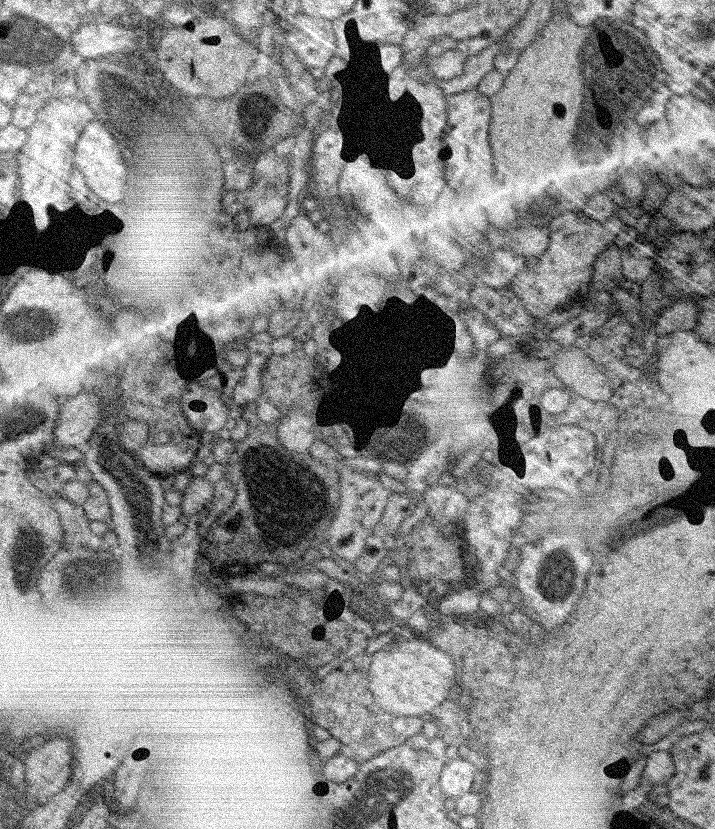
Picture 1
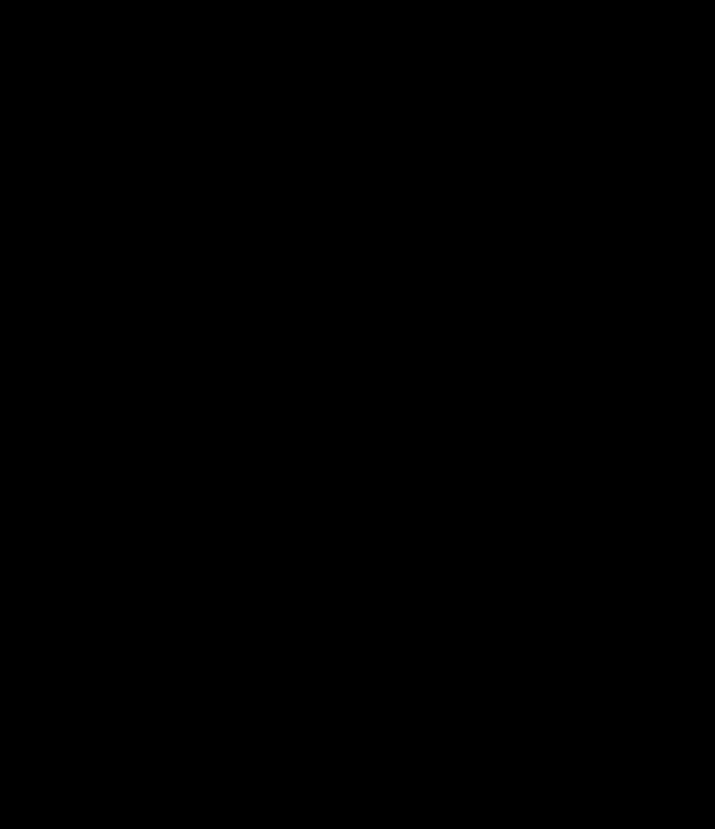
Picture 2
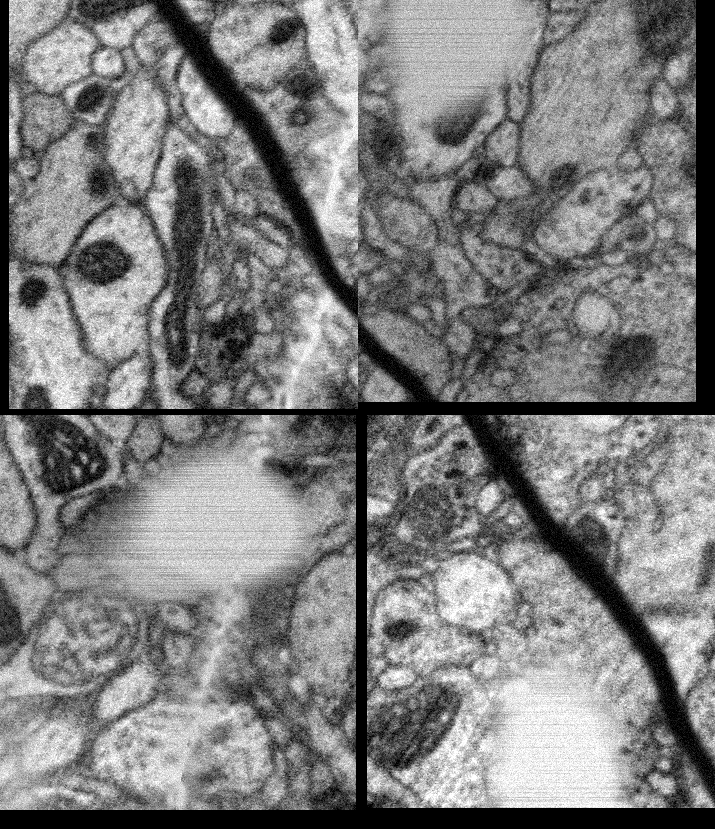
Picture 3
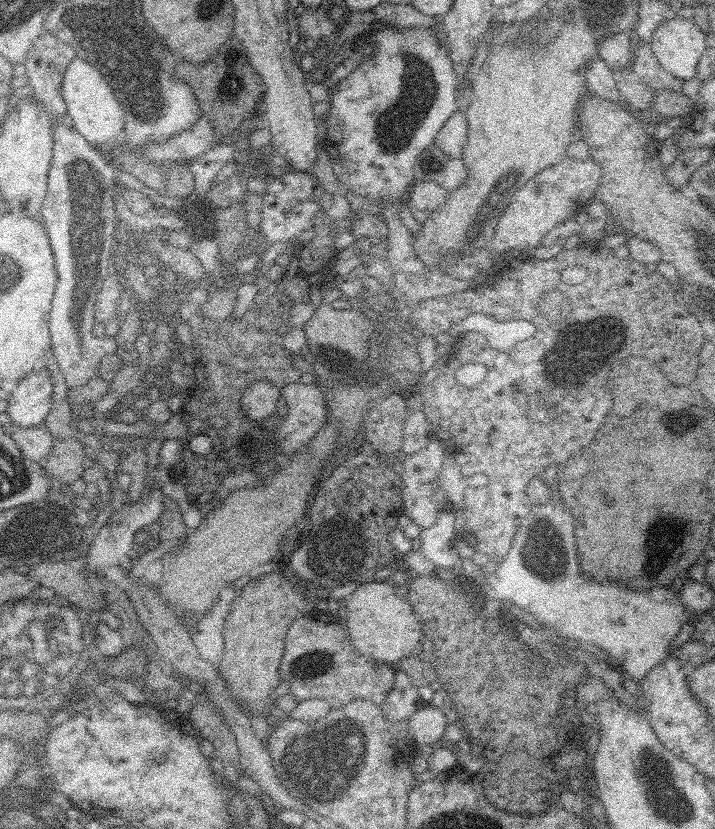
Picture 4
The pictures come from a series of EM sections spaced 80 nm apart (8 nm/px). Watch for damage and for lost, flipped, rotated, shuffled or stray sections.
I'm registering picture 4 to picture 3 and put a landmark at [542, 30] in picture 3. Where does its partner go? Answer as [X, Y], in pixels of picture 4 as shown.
[483, 26]

